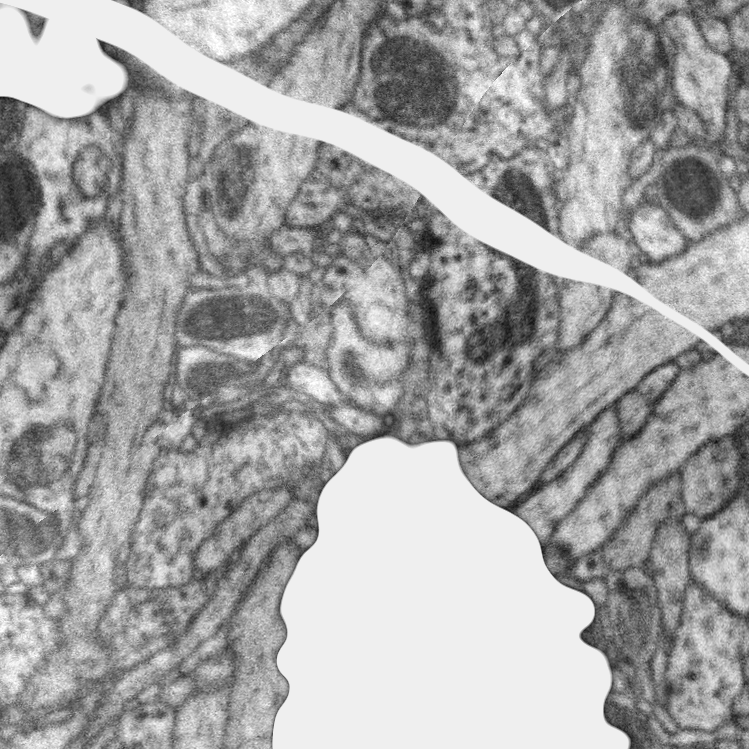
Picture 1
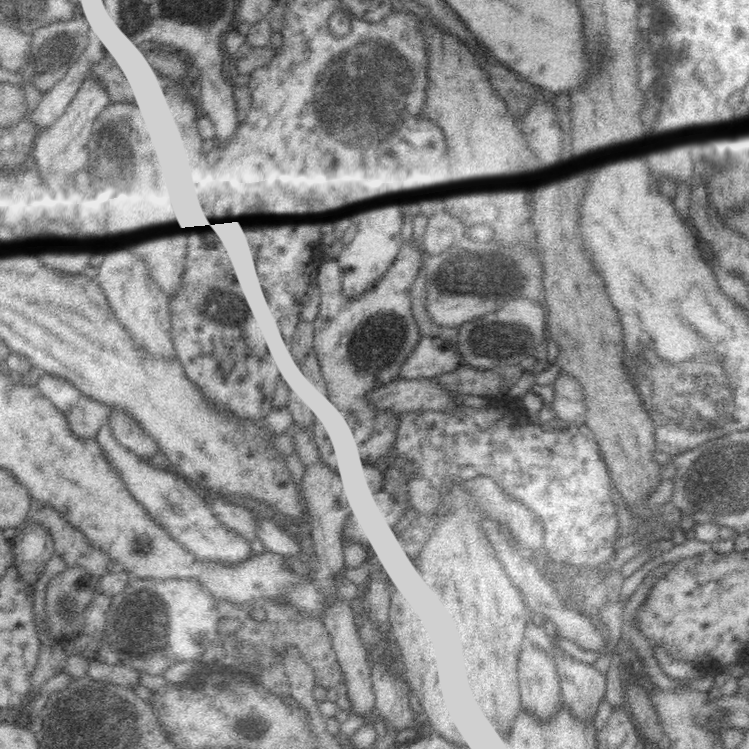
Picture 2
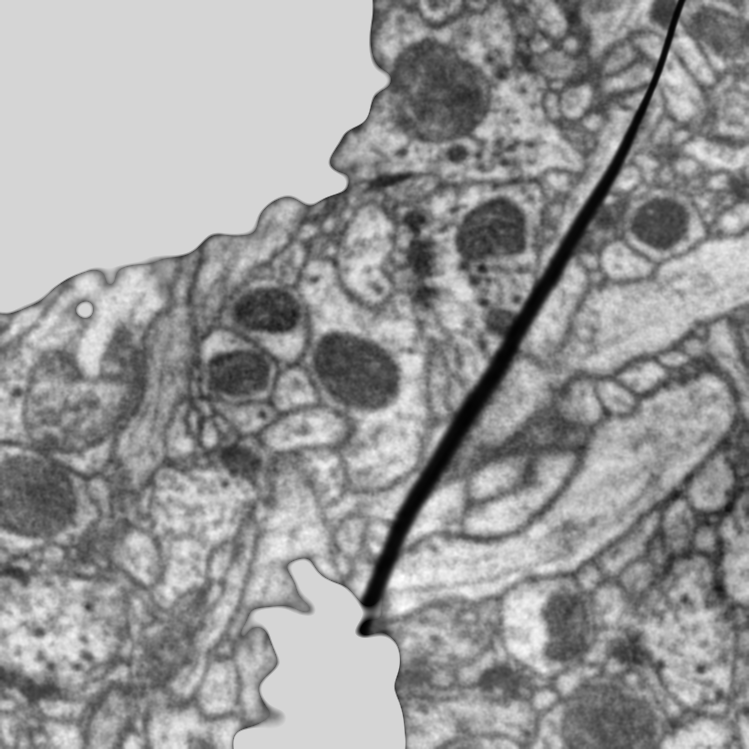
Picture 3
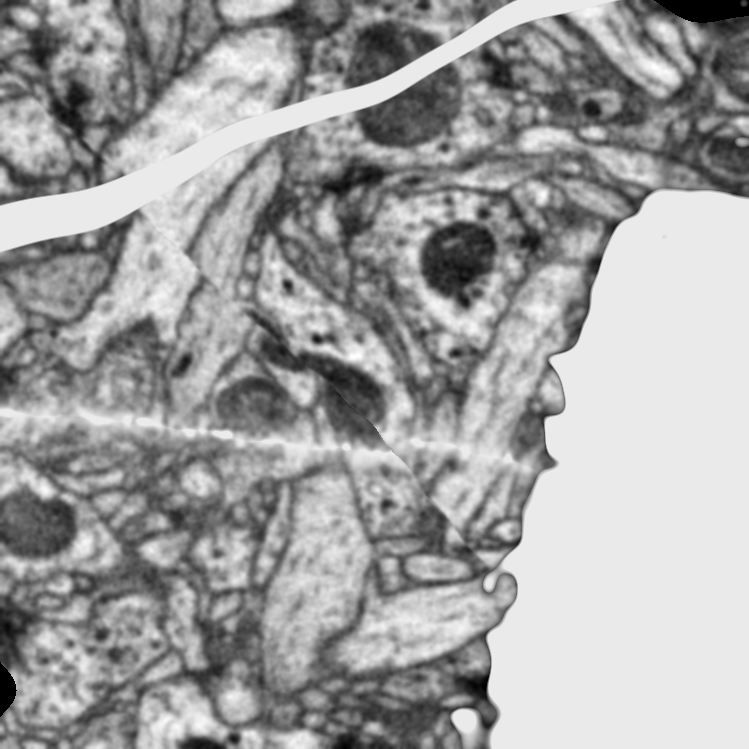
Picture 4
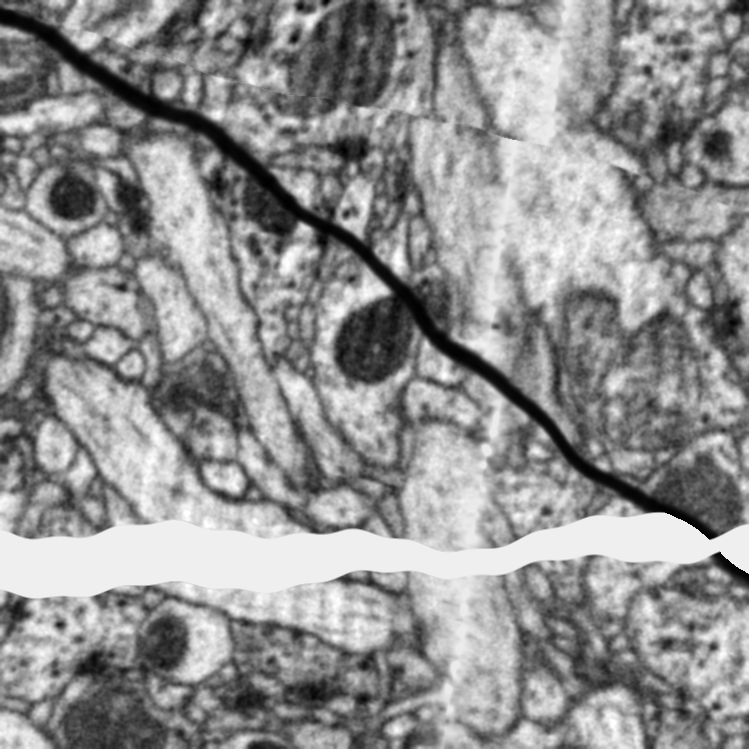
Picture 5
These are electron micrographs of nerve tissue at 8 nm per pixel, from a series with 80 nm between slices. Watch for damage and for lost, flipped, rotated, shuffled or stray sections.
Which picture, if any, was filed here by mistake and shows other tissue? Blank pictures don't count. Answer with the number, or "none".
none

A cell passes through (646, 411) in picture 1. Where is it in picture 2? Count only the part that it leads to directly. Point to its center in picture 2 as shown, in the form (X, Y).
(84, 420)

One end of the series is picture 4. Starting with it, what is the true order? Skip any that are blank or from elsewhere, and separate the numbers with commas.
4, 5, 3, 2, 1

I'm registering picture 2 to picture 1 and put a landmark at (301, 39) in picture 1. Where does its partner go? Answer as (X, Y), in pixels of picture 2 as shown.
(480, 62)

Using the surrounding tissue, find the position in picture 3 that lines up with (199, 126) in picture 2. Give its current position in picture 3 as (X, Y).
(594, 120)

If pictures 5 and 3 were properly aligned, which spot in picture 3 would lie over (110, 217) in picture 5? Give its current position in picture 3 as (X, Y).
(617, 245)

